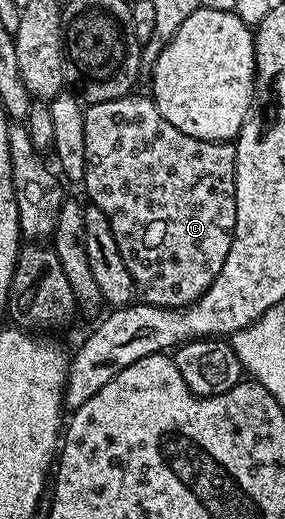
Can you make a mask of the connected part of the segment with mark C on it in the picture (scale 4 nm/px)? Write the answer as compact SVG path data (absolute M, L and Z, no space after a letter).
M130 95L120 97L107 103L95 103L84 110L84 138L86 140L86 173L83 189L89 192L88 200L107 215L111 223L111 231L115 235L115 243L119 247L119 255L123 255L123 263L127 263L127 271L131 271L131 279L135 293L146 305L163 307L164 309L182 309L185 305L197 301L211 287L215 275L223 271L223 263L227 259L227 251L231 251L233 232L235 231L235 159L237 150L227 141L204 141L191 135L183 135L179 127L171 127L163 115L159 115L157 104L148 96Z

